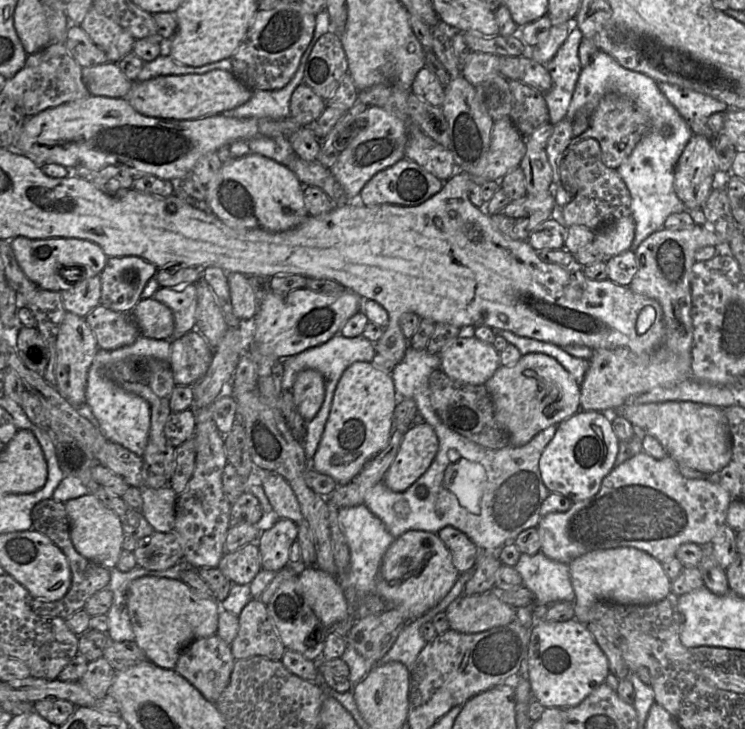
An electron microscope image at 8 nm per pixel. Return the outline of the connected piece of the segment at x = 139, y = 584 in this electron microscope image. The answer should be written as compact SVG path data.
M143 576L128 586L127 610L134 641L155 665L174 669L181 651L192 641L216 634L220 601L204 598L180 579Z

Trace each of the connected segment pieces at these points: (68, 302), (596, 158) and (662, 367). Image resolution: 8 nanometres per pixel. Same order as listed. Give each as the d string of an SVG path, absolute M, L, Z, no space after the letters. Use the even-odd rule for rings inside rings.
M72 273L68 276L70 289L61 293L64 308L80 317L86 317L94 308L101 304L101 277L76 278Z
M588 138L576 145L566 157L566 162L577 185L577 193L561 208L565 226L580 225L598 231L631 216L630 192L617 170L605 166L602 162L601 148L596 139Z
M695 225L691 229L670 230L665 227L652 233L636 249L637 271L629 284L636 294L658 302L662 309L664 334L660 343L648 353L636 354L627 347L611 349L592 349L589 367L580 384L580 410L598 411L622 409L625 402L637 395L647 393L655 388L667 388L689 380L692 377L692 340L693 325L691 317L691 271L696 262L697 250L706 247L718 247L720 240L710 226Z

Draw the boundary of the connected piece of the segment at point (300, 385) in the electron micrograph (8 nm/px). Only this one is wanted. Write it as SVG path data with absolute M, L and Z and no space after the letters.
M314 369L300 371L291 391L299 414L307 422L312 420L325 398L325 380L322 374Z

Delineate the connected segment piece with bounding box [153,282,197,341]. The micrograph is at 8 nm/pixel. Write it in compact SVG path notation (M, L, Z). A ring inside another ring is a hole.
M195 283L178 288L160 287L153 298L169 307L174 315L174 332L170 340L176 340L196 328L197 291Z

